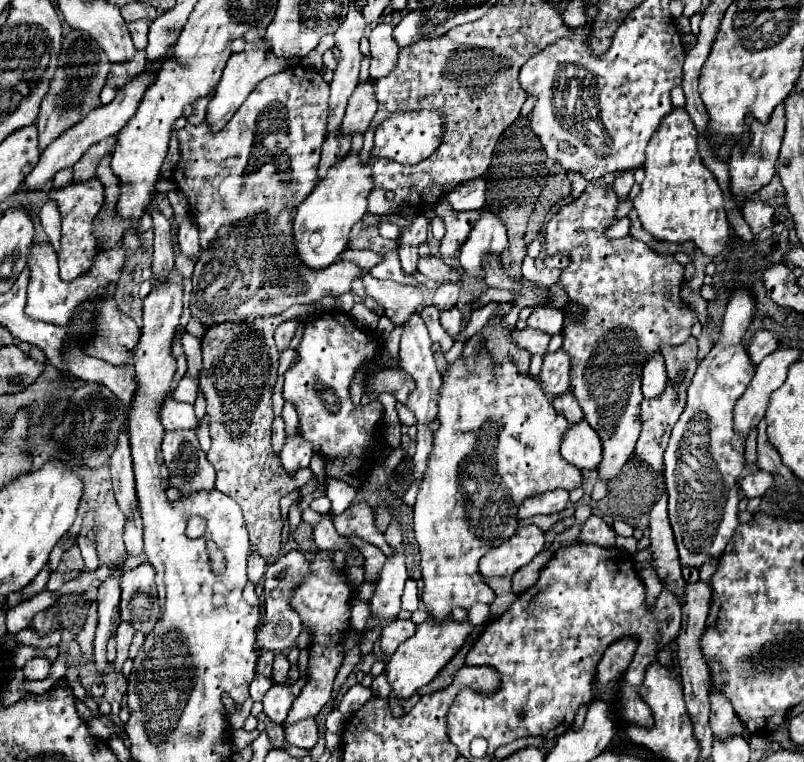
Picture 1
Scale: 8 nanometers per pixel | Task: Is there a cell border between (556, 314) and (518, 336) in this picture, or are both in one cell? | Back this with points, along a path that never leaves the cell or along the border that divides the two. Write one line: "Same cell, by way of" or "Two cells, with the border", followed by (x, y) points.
Two cells, with the border (528, 326), (541, 331), (546, 331), (547, 333), (550, 333), (552, 336)

